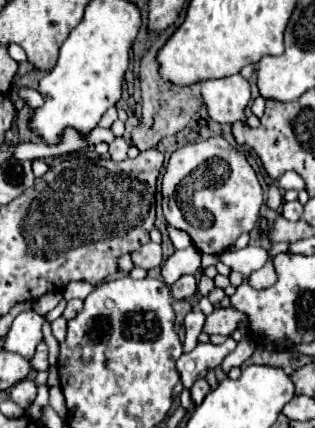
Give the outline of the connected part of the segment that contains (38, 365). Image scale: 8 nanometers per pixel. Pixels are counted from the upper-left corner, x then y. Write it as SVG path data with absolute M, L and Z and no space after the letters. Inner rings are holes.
M44 341L36 347L36 353L32 357L32 367L36 371L46 371L48 369L48 347L46 347Z

